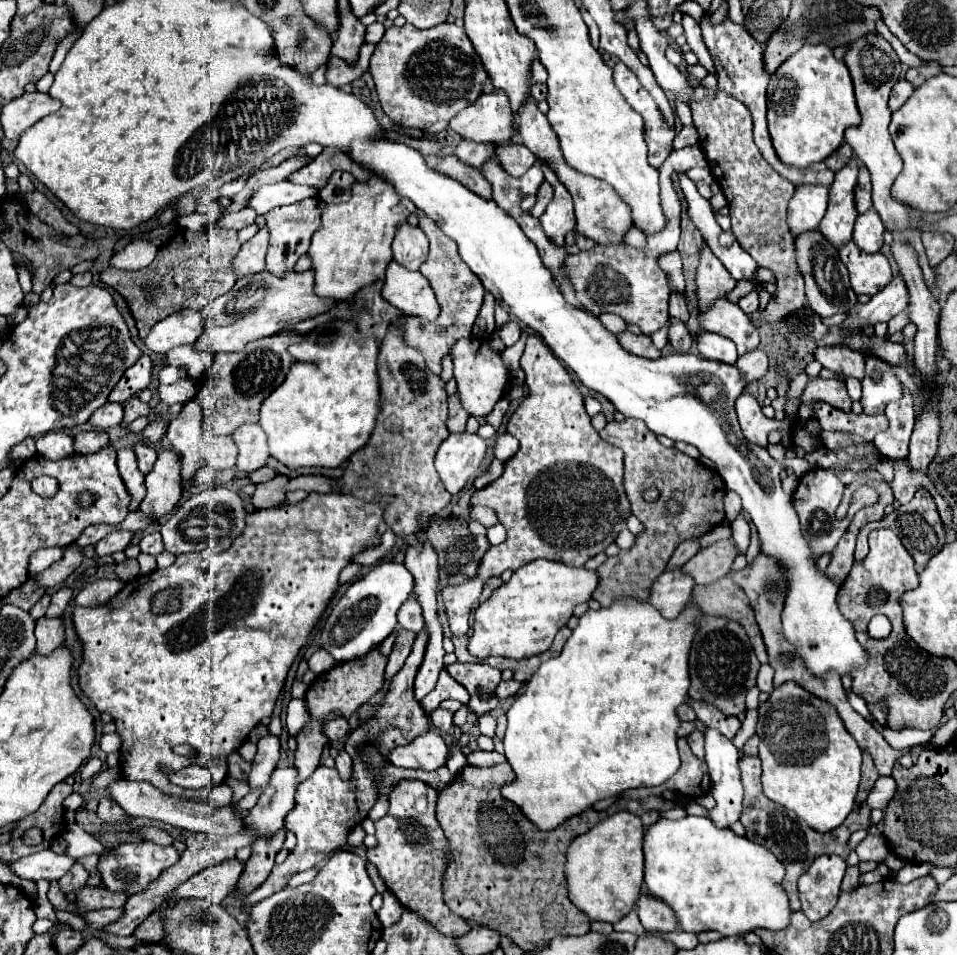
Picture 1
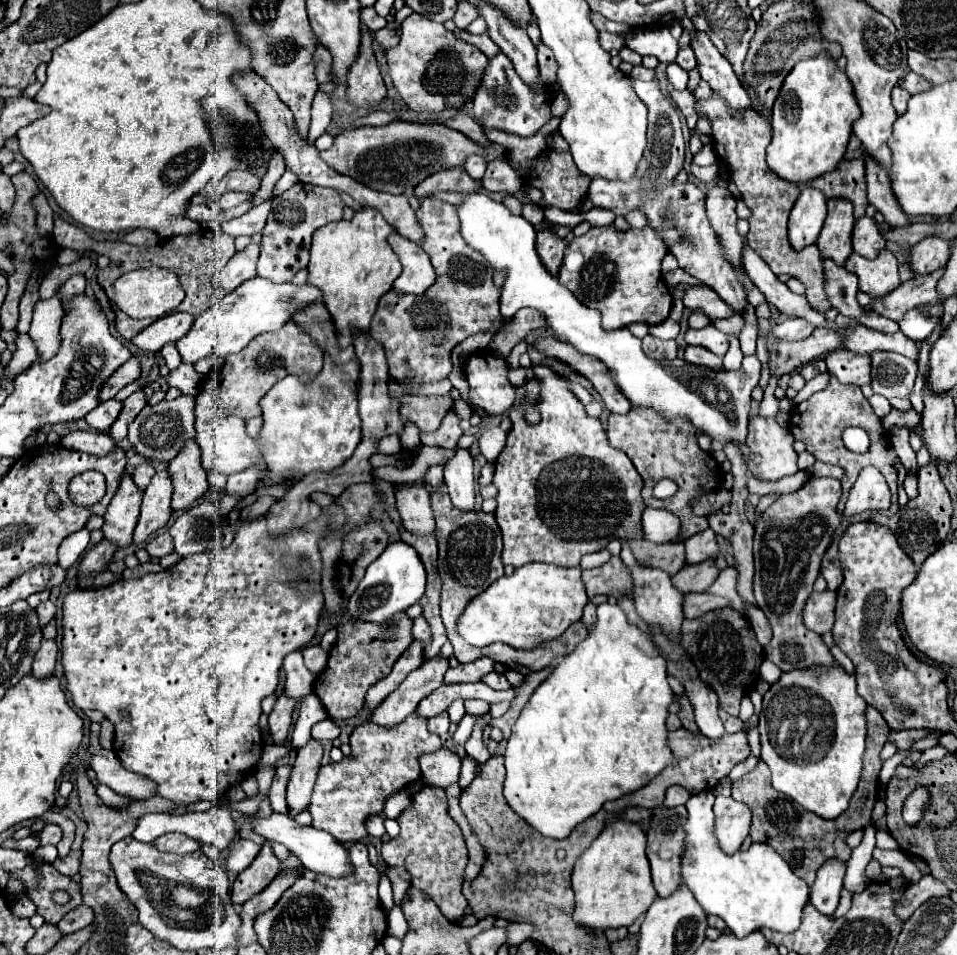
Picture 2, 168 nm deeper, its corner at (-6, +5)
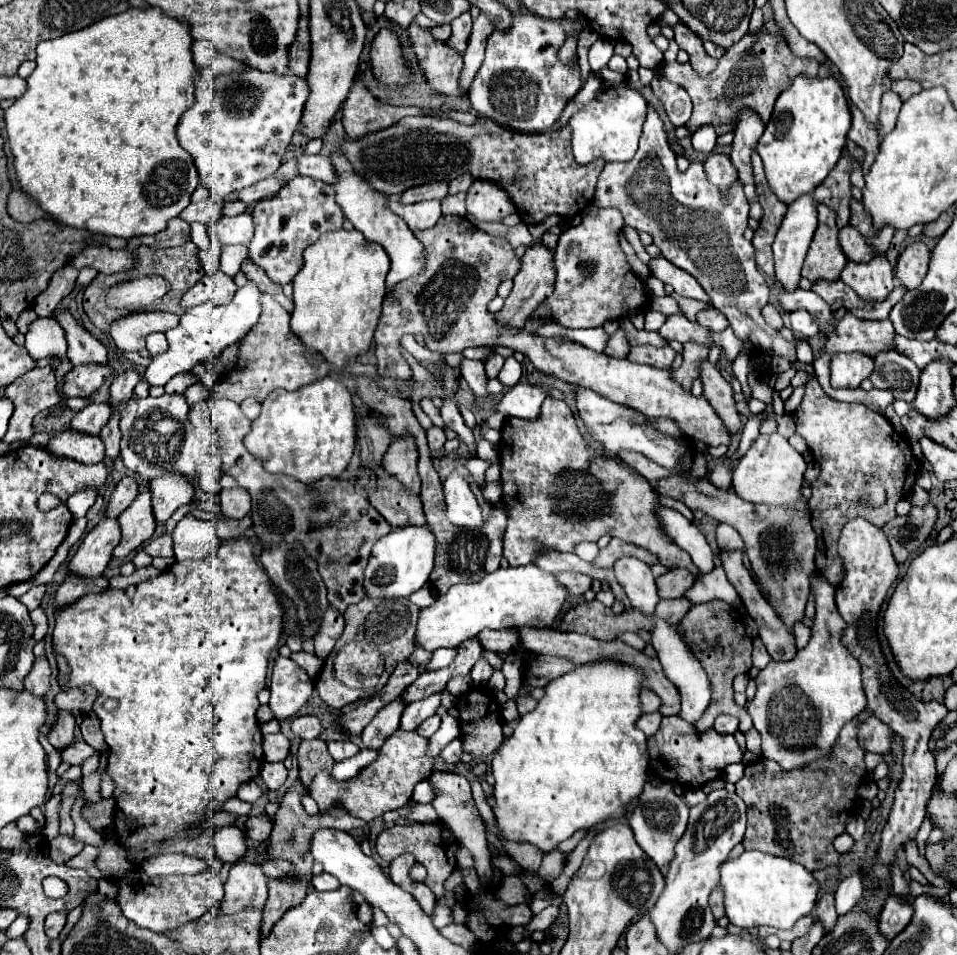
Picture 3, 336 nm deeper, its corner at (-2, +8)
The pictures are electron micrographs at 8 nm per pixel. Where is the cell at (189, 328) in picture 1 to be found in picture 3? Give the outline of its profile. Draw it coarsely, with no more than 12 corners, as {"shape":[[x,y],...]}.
{"shape":[[136,311],[110,327],[122,351],[142,351],[146,335],[166,333],[180,321],[174,313]]}

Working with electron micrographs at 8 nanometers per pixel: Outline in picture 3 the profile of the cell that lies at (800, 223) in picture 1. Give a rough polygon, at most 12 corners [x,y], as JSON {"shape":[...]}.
{"shape":[[802,195],[772,243],[776,281],[794,291],[816,231],[816,205]]}

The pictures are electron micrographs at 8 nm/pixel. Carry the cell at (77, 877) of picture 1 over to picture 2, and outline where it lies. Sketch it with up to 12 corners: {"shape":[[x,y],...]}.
{"shape":[[70,852],[64,860],[56,860],[54,868],[64,876],[80,872],[80,852]]}

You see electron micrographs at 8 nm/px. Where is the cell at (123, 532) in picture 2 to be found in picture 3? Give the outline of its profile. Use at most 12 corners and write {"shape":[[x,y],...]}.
{"shape":[[102,519],[68,563],[68,575],[100,577],[120,541]]}

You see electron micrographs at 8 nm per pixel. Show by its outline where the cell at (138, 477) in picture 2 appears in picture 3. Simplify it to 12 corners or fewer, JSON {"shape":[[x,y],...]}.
{"shape":[[124,477],[112,491],[104,515],[118,515],[136,499],[136,479]]}

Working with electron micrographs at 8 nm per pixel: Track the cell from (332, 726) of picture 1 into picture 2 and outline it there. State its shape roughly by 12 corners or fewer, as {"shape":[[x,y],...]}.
{"shape":[[330,718],[312,726],[312,738],[336,740],[340,726]]}

